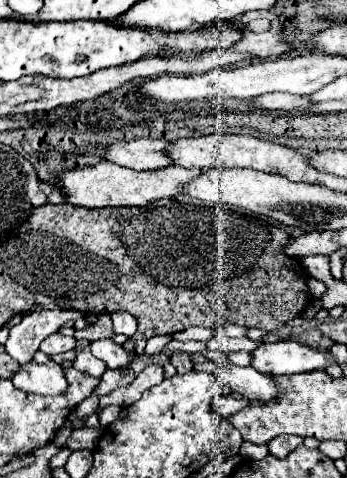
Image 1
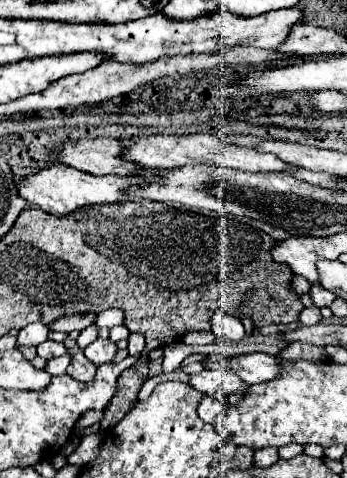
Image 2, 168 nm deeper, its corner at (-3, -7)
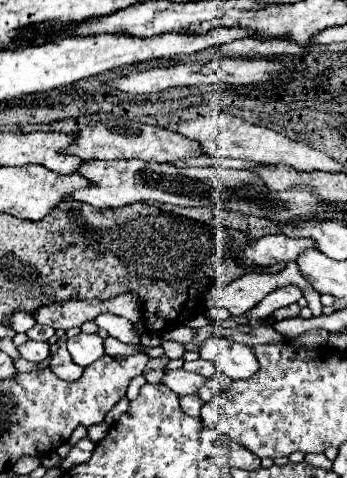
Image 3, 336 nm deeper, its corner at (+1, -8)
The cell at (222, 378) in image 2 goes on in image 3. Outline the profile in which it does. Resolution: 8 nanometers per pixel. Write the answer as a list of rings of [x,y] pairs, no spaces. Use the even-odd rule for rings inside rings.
[[[183,368],[179,370],[165,370],[165,376],[163,376],[163,384],[173,390],[175,394],[179,396],[185,396],[185,394],[197,394],[197,390],[205,384],[207,378],[203,376],[197,376],[193,372],[187,372]]]

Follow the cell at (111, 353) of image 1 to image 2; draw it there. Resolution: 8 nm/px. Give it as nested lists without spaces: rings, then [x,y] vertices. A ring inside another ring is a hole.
[[[97,339],[83,353],[89,361],[93,361],[99,367],[99,365],[105,365],[105,363],[113,361],[113,357],[117,353],[117,345],[109,339]]]

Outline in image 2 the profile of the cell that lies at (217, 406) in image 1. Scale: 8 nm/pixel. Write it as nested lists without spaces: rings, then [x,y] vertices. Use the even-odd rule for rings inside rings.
[[[205,395],[201,405],[199,405],[199,417],[205,421],[205,423],[215,423],[215,419],[227,409],[229,405],[213,399],[211,395]]]

